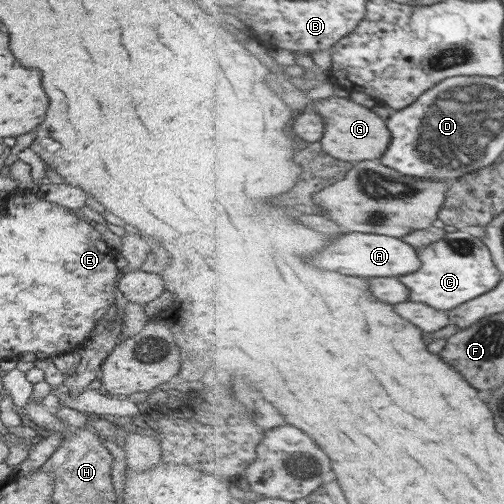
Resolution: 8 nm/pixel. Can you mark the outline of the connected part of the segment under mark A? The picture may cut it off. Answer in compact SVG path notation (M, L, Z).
M343 231L342 235L334 236L333 244L319 252L313 265L325 270L341 273L346 276L363 277L363 279L379 277L399 277L419 271L421 259L419 250L403 242L399 237L381 233L362 233Z

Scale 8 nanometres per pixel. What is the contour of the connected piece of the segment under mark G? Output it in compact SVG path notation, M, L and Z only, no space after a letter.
M333 94L318 100L314 111L323 117L325 132L322 138L322 147L339 160L358 163L364 160L382 158L392 141L392 132L388 121L376 113L372 108L366 108L347 96Z

